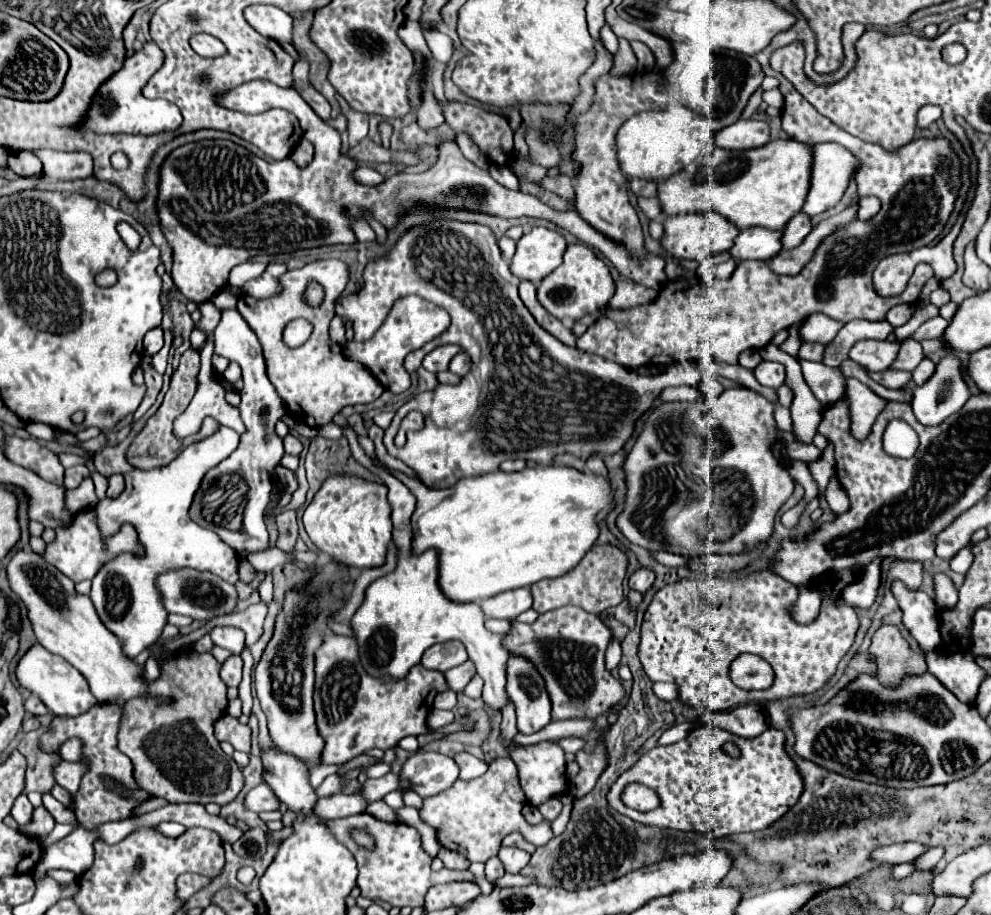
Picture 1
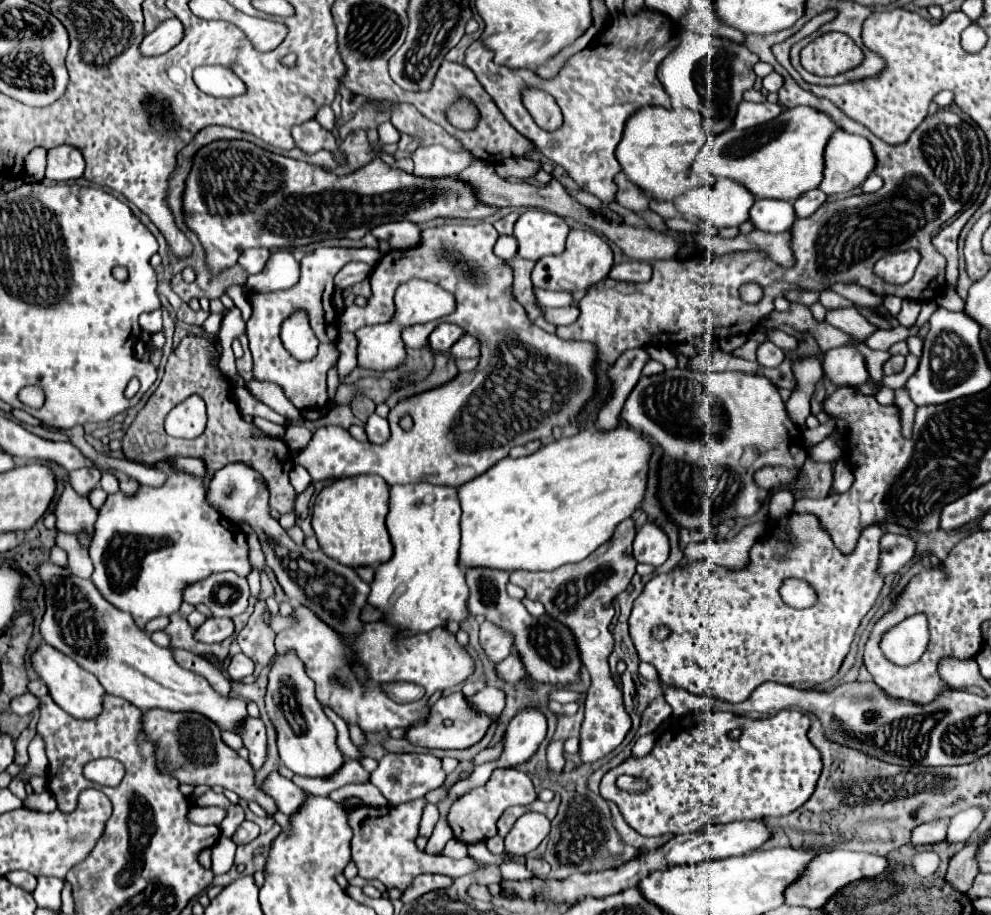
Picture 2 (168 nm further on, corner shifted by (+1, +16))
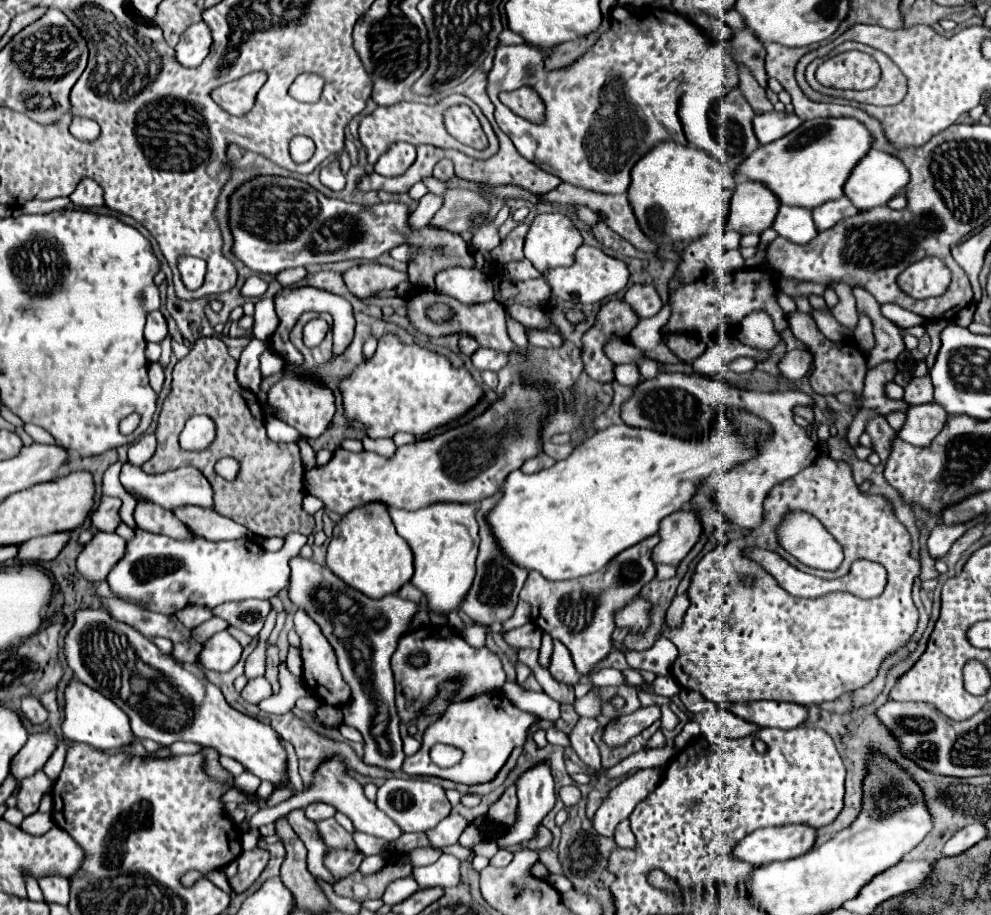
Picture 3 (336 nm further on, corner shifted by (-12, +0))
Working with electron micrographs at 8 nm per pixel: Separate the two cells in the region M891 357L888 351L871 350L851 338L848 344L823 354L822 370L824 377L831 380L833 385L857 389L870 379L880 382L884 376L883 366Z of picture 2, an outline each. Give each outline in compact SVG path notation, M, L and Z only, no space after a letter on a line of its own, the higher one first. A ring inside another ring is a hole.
M851 338L848 344L832 348L823 354L824 377L831 380L833 385L857 389L857 386L870 380L865 357L858 345L857 339Z
M859 343L858 349L861 351L862 356L865 357L870 379L874 380L874 382L880 382L884 376L883 366L892 357L892 354L888 351L871 350L862 343Z

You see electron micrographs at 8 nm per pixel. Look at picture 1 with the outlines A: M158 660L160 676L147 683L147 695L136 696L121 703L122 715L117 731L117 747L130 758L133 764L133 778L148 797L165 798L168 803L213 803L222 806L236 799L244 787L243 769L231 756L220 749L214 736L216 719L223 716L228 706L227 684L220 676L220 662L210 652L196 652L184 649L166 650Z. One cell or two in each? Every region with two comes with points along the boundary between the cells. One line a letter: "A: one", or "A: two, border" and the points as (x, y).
A: one

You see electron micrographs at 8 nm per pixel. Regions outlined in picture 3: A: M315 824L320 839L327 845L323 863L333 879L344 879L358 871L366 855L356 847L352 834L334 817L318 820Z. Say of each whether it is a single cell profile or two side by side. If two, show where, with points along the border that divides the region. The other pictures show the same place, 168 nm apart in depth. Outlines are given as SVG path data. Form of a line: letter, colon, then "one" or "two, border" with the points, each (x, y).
A: two, border (357, 847), (353, 849), (327, 848)

